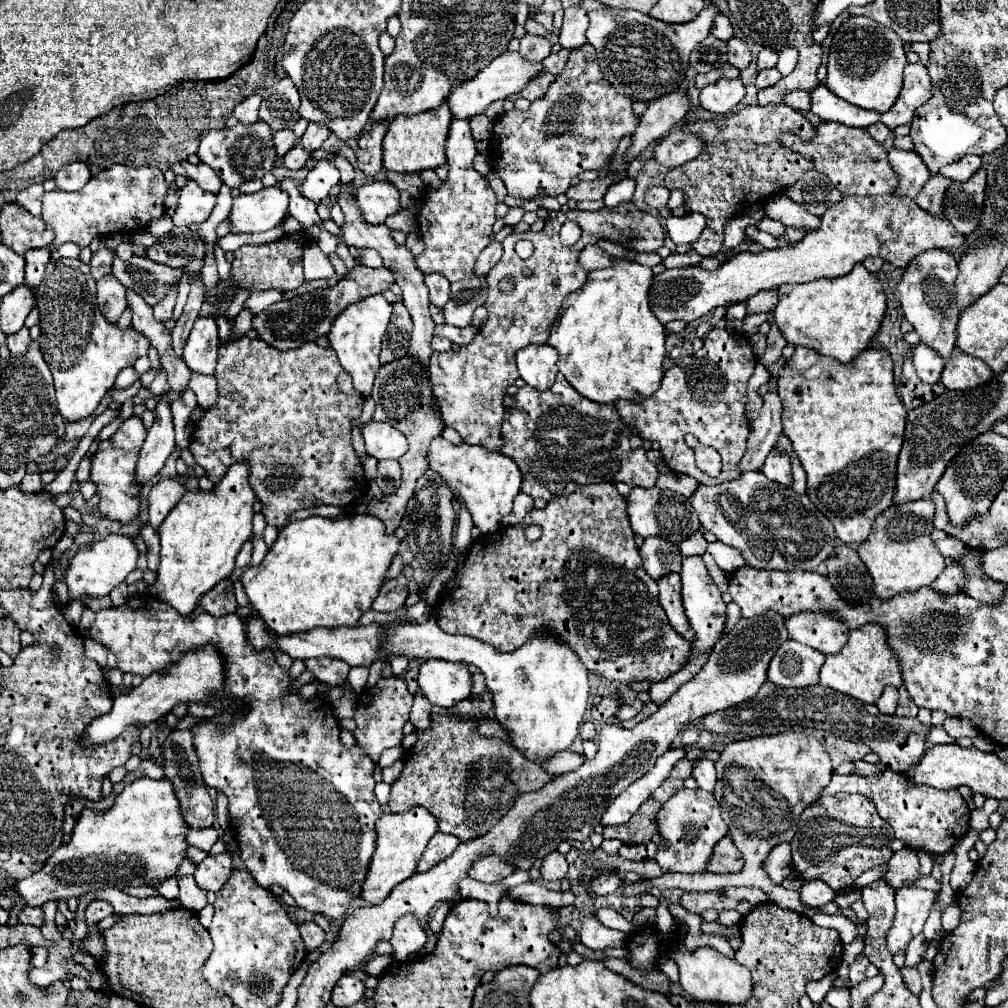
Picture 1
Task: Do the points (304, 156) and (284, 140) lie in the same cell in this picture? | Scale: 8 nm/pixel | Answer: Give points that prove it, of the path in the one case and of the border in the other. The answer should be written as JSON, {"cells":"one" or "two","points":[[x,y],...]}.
{"cells":"two","points":[[280,160],[285,155],[287,155],[287,153],[291,151],[293,147],[296,147],[299,143]]}

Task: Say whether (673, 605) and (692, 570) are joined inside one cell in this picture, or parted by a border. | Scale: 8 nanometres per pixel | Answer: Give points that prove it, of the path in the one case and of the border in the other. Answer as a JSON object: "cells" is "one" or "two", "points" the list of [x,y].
{"cells":"two","points":[[680,573],[684,614],[687,616],[692,630],[695,630],[696,633],[696,639],[691,642]]}

